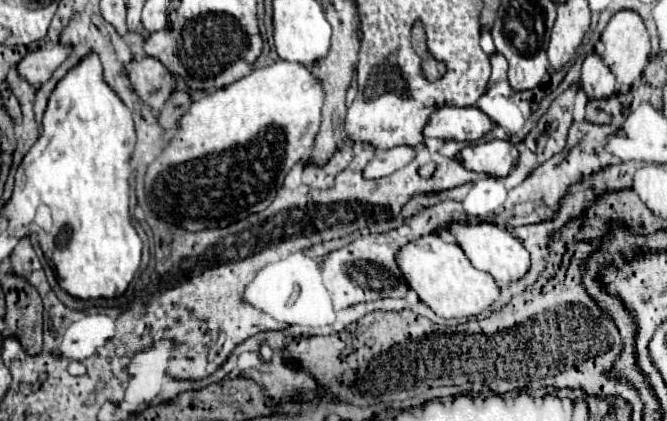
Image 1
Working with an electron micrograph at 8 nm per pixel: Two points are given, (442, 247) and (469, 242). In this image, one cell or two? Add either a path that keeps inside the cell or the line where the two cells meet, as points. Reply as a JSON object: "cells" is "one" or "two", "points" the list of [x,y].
{"cells":"two","points":[[444,230],[447,231],[449,237],[454,242],[457,242],[457,245],[463,250],[465,257],[473,264],[475,269],[486,271],[492,275]]}

